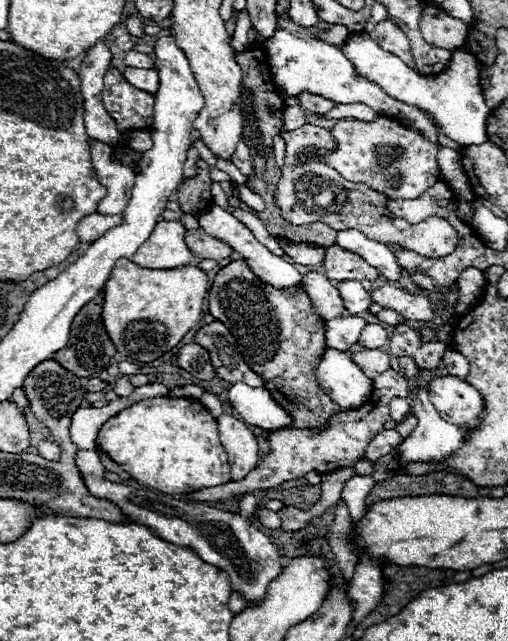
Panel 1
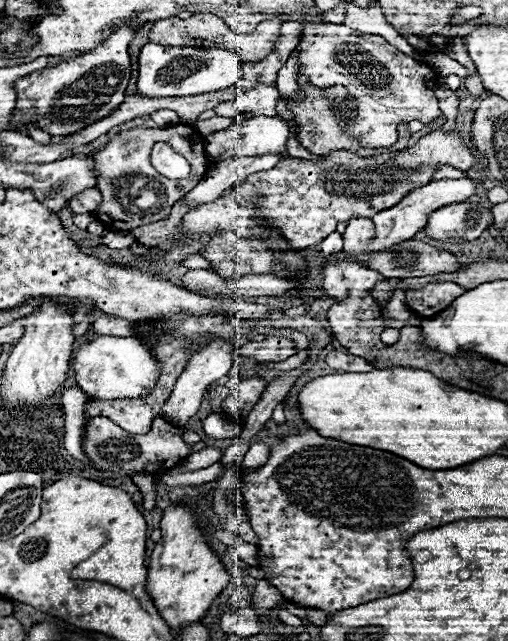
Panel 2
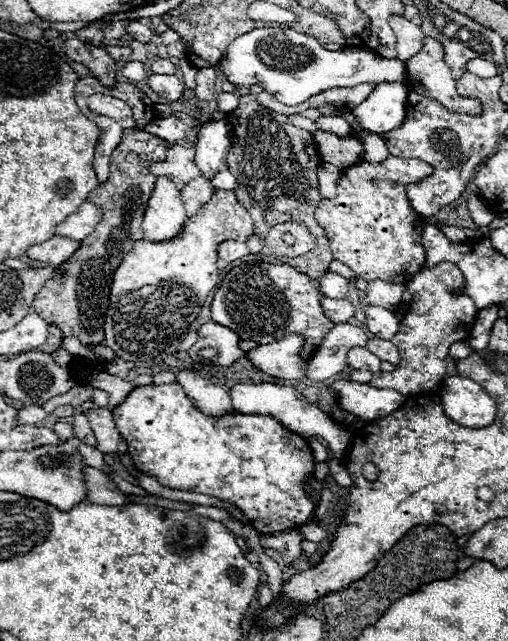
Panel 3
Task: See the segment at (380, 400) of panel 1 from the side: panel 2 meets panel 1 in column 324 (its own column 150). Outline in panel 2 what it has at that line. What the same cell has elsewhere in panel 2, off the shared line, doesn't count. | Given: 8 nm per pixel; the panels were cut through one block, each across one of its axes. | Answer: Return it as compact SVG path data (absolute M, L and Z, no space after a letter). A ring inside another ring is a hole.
M94 416L84 426L82 450L102 470L134 474L142 470L156 472L156 470L174 468L180 460L184 460L190 454L192 446L182 440L182 428L172 426L170 422L164 422L164 418L160 416L152 422L152 428L148 434L128 434L126 430L116 426L112 420L104 416Z

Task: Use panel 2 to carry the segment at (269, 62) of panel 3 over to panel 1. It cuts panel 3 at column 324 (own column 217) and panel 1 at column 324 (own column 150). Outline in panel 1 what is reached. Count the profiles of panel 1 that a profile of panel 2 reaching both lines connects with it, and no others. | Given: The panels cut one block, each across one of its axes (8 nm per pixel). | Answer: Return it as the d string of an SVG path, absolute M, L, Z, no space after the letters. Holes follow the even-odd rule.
M276 30L276 34L266 40L264 44L268 62L270 62L270 72L274 78L274 86L278 90L278 94L282 98L290 98L290 96L298 96L302 92L310 92L310 94L322 94L324 98L334 100L336 104L366 104L370 106L374 112L390 116L390 114L402 114L402 116L390 116L390 118L398 118L402 124L414 128L414 130L422 130L422 134L426 138L430 138L432 142L436 140L436 130L430 124L430 120L426 118L426 114L416 108L416 106L408 106L404 102L398 102L394 98L390 98L388 94L384 94L384 90L380 86L376 86L374 82L368 82L366 78L362 78L352 62L344 56L344 52L338 46L320 42L316 38L296 38L292 34L288 34L286 30Z

